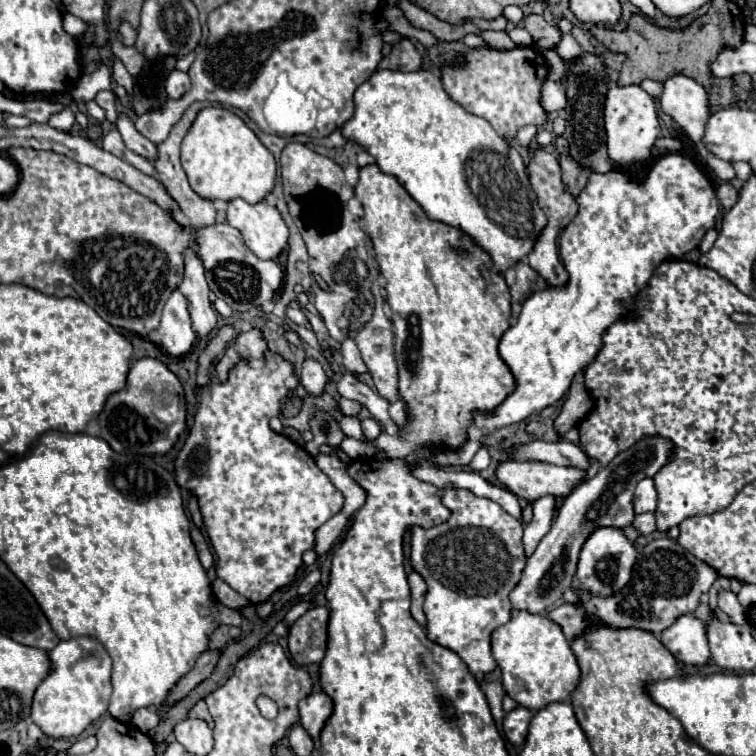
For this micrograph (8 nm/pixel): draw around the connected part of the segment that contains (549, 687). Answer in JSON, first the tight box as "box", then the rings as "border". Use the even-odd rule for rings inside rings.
{"box":[492,611,580,711],"border":[[[518,611],[506,625],[492,633],[492,655],[502,671],[502,685],[506,693],[522,707],[540,711],[556,701],[570,701],[578,687],[580,667],[576,657],[556,623],[544,615]]]}

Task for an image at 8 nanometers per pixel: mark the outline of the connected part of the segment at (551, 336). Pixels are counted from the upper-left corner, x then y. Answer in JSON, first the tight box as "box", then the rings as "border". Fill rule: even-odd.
{"box":[474,153,716,433],"border":[[[668,153],[668,155],[662,155],[660,159],[656,159],[644,173],[640,179],[628,175],[626,171],[622,169],[612,169],[608,173],[592,173],[586,181],[586,187],[584,191],[578,195],[578,215],[568,223],[568,227],[562,231],[560,235],[560,257],[562,257],[562,263],[568,271],[568,283],[566,285],[560,285],[560,287],[546,287],[544,291],[536,291],[534,295],[530,295],[524,305],[522,305],[522,313],[518,317],[518,323],[512,325],[500,339],[500,345],[498,345],[498,351],[500,351],[500,357],[504,359],[504,363],[510,367],[510,371],[514,373],[516,377],[516,391],[500,405],[496,407],[494,413],[474,413],[474,425],[482,431],[482,433],[488,433],[490,429],[496,429],[496,427],[506,427],[506,425],[512,425],[512,423],[518,423],[518,421],[524,421],[526,417],[530,417],[532,413],[536,411],[542,411],[544,407],[548,405],[554,405],[558,399],[562,399],[574,379],[576,373],[584,371],[594,359],[596,355],[600,353],[600,347],[602,347],[602,335],[604,331],[616,323],[616,321],[622,321],[622,319],[638,319],[638,307],[636,307],[636,295],[640,291],[644,291],[648,287],[648,281],[650,277],[654,275],[656,267],[668,259],[668,257],[684,257],[688,251],[696,249],[702,241],[702,237],[706,235],[708,229],[712,229],[716,225],[716,193],[714,193],[714,187],[710,185],[710,181],[706,179],[706,175],[684,155],[680,153]]]}

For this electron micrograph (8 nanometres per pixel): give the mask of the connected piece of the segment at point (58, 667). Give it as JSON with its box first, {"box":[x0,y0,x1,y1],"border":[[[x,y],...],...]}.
{"box":[32,637,110,737],"border":[[[74,637],[60,641],[50,653],[48,677],[38,685],[32,703],[32,721],[50,737],[78,737],[88,725],[108,713],[110,685],[110,655],[94,637]]]}

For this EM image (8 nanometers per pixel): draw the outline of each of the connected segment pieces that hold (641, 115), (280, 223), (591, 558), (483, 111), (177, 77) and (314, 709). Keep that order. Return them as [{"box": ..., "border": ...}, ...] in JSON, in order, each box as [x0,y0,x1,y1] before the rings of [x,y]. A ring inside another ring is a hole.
[{"box":[604,85,660,173],"border":[[[640,85],[610,87],[604,107],[604,125],[608,135],[608,155],[612,157],[612,161],[616,161],[618,167],[630,173],[638,171],[640,165],[650,159],[650,149],[660,135],[654,99]]]},{"box":[228,199,288,259],"border":[[[232,199],[228,203],[228,223],[242,231],[244,243],[260,259],[276,259],[286,247],[288,227],[280,211],[266,203],[246,203],[244,199]]]},{"box":[578,527,636,595],"border":[[[598,527],[592,531],[592,535],[586,539],[582,551],[580,551],[580,561],[578,561],[578,587],[592,593],[592,595],[612,595],[620,591],[632,573],[632,567],[636,563],[636,547],[630,543],[630,539],[624,535],[622,529],[618,527]]]},{"box":[442,47,548,141],"border":[[[480,47],[470,49],[466,59],[466,67],[442,69],[444,89],[466,111],[490,121],[490,125],[506,141],[510,141],[522,125],[542,125],[546,121],[546,111],[540,105],[540,87],[544,73],[548,75],[548,67],[544,65],[544,57],[538,51],[532,47],[514,47],[510,51]]]},{"box":[166,69,190,99],"border":[[[178,69],[170,71],[170,75],[166,79],[166,93],[168,93],[168,97],[178,99],[180,95],[184,95],[188,91],[188,87],[190,87],[190,75],[188,73],[178,71]]]},{"box":[298,693,332,739],"border":[[[314,693],[298,703],[298,711],[300,711],[300,725],[312,739],[318,739],[320,729],[324,727],[326,719],[332,713],[332,701],[326,693]]]}]

